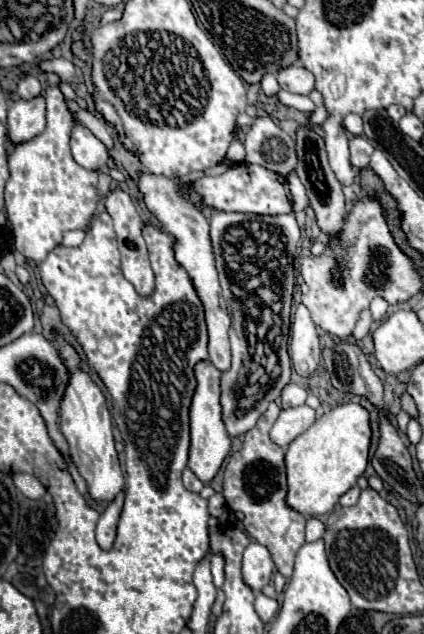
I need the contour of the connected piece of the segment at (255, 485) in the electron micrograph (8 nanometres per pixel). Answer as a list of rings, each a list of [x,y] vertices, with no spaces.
[[[272,402],[268,410],[260,416],[256,426],[246,432],[242,448],[230,456],[224,470],[224,498],[230,510],[244,512],[246,532],[270,550],[276,570],[284,578],[290,578],[294,572],[294,556],[298,548],[306,542],[304,540],[306,518],[294,508],[288,508],[284,448],[276,446],[268,436],[278,414],[280,414],[280,408]]]

